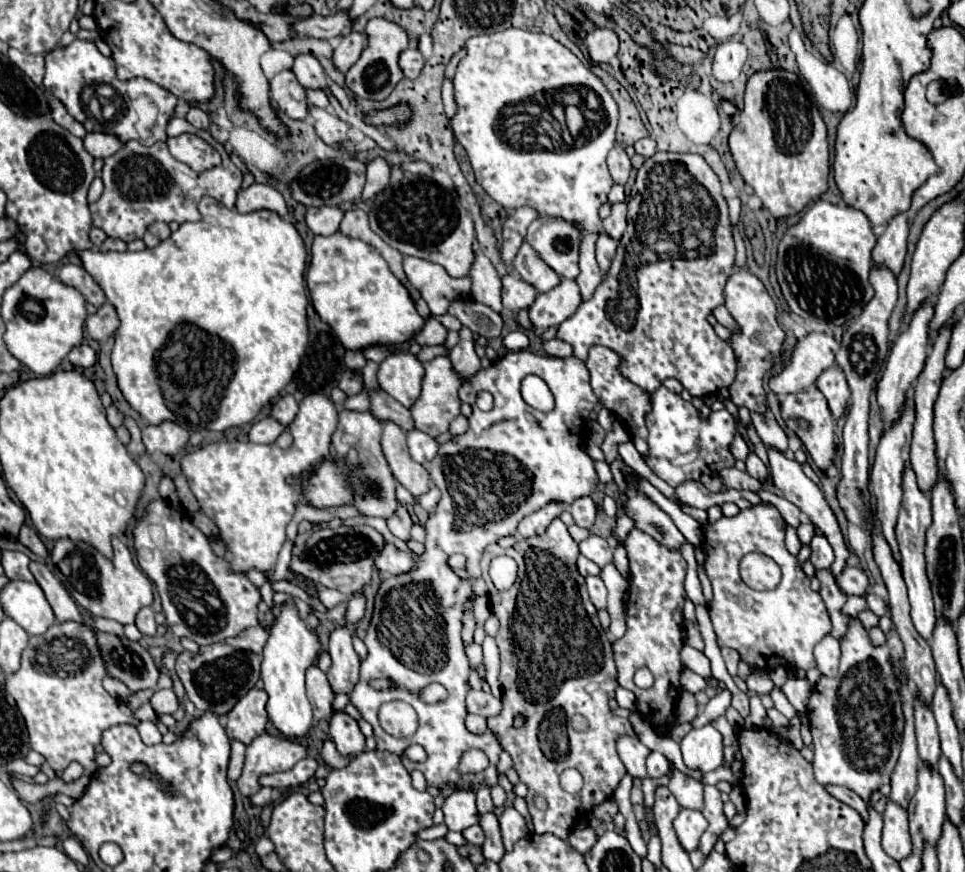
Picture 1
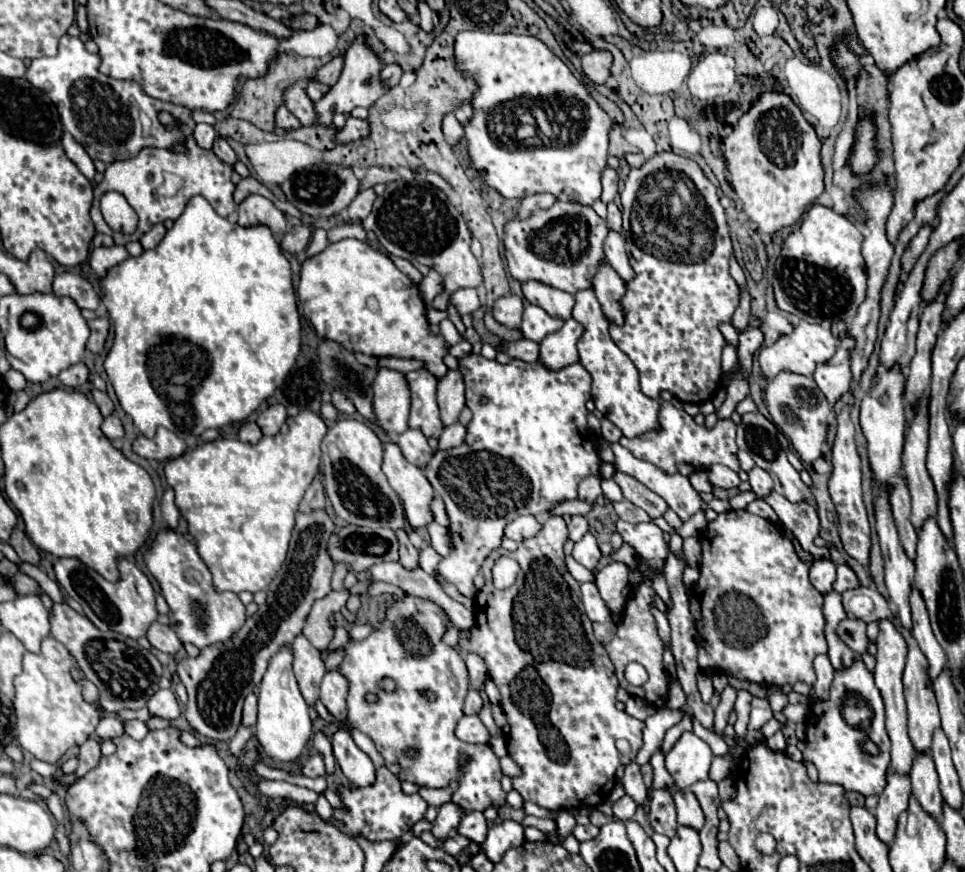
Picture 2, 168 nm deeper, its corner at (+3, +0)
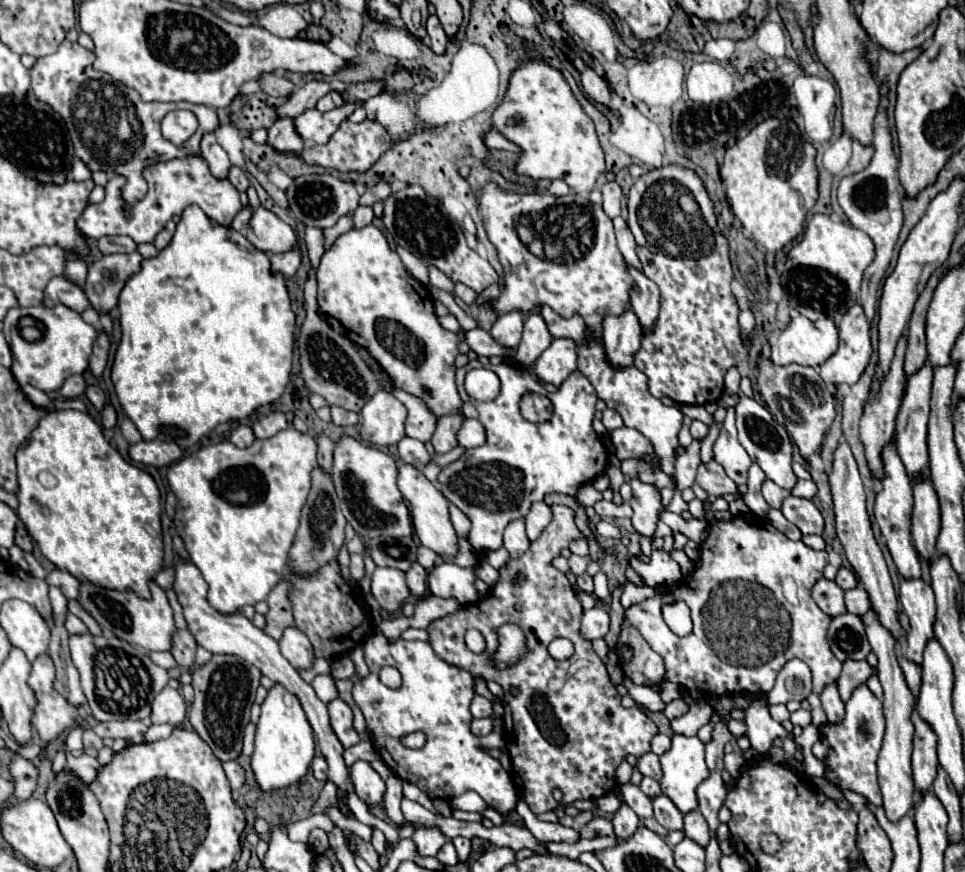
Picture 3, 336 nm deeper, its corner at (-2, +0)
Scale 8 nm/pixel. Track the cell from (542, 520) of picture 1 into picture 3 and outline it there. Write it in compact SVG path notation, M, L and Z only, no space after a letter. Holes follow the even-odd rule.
M523 519L511 521L511 523L505 527L503 547L511 553L511 557L519 557L521 553L525 553L525 549L529 549L529 537L527 537L525 521L523 521Z

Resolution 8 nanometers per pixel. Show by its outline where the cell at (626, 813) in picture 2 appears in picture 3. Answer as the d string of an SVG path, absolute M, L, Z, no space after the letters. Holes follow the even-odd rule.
M607 793L605 797L599 797L595 803L597 803L597 807L599 807L601 811L607 811L607 813L615 813L615 811L623 805L613 793Z

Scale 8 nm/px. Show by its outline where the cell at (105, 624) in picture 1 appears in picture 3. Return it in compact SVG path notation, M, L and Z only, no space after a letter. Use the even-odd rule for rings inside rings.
M53 569L47 577L45 577L47 585L55 585L61 589L61 593L67 597L67 599L77 599L77 589L79 589L79 583L77 579L67 573L67 571L59 571L59 569Z

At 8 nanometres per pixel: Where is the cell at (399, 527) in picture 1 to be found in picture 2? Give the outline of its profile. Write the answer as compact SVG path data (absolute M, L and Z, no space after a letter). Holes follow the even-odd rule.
M400 529L400 531L396 531L396 535L400 537L400 563L402 563L402 567L416 569L418 567L418 551L408 541L408 533L404 529Z

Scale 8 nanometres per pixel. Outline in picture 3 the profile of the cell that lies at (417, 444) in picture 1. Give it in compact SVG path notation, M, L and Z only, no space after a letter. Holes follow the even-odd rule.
M403 437L397 447L399 447L399 457L405 463L411 463L415 467L425 467L431 461L431 455L425 449L425 445L413 437Z

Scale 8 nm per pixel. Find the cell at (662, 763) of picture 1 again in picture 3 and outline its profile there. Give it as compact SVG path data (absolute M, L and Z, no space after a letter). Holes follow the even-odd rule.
M643 777L641 781L641 791L647 795L647 797L657 797L661 793L661 787L659 787L659 781L651 779L651 777Z

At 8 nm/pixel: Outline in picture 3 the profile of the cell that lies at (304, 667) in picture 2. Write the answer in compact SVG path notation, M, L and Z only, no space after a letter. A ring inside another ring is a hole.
M285 629L283 639L279 641L283 657L295 669L311 669L315 663L315 653L311 641L299 629Z

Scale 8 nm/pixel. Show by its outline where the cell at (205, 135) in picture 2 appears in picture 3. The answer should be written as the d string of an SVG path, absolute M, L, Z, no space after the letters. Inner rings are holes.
M205 133L205 137L201 139L201 155L209 163L211 173L215 177L219 177L219 179L227 177L227 171L231 167L231 161L229 161L225 149L217 143L215 133Z

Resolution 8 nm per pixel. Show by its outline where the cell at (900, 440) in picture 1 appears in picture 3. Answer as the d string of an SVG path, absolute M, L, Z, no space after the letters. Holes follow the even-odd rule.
M901 577L899 601L911 623L911 629L907 633L907 659L921 665L923 647L927 641L933 639L933 621L935 621L933 591L927 589L927 583L923 579L905 581Z

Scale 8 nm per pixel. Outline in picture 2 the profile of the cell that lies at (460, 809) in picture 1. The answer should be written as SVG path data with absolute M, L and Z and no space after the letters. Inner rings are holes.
M446 803L446 805L440 807L438 817L432 821L430 833L436 839L450 839L450 837L456 835L460 819L462 819L462 813L460 813L458 805L456 803Z

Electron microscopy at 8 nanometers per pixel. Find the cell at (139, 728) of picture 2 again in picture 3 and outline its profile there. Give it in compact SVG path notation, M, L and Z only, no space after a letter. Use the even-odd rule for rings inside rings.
M151 725L145 733L145 741L159 741L159 739L165 739L169 737L173 731L171 725Z

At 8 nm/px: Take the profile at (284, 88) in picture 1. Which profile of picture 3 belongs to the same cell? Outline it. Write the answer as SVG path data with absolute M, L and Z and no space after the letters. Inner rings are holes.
M289 117L277 119L277 123L269 129L267 143L279 151L301 151L303 149L303 141L301 137L297 137L295 121L289 121Z

